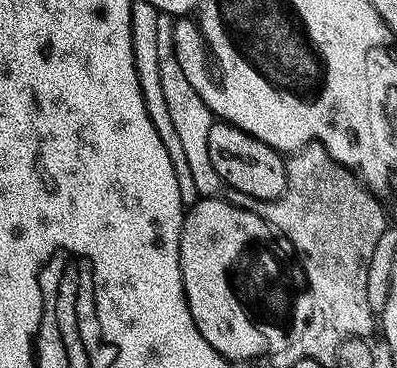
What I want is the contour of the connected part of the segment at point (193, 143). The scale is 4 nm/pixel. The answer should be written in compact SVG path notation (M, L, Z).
M160 18L160 89L164 89L164 102L168 105L172 126L180 137L198 194L202 197L214 197L224 187L220 174L216 173L208 153L208 133L216 117L208 109L208 105L204 105L204 97L200 97L200 93L192 89L192 84L184 77L184 69L180 69L180 62L174 52L171 28L172 23L169 18Z

